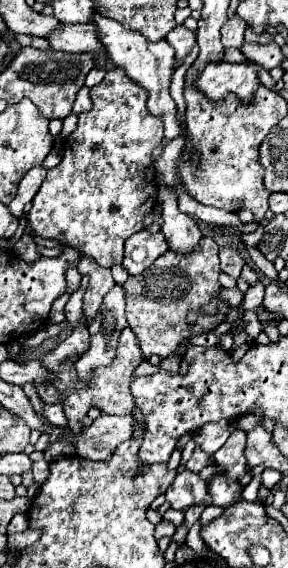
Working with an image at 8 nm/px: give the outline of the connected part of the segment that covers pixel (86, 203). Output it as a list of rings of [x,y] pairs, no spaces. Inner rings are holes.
[[[122,68],[108,70],[106,78],[90,88],[90,98],[94,108],[78,116],[78,128],[64,142],[64,158],[56,168],[48,170],[46,180],[32,200],[28,220],[38,236],[72,246],[84,256],[94,258],[100,266],[110,268],[114,264],[122,264],[126,238],[140,232],[144,216],[151,213],[156,205],[152,150],[164,138],[164,124],[160,118],[152,116],[146,106],[148,90],[132,82]]]

